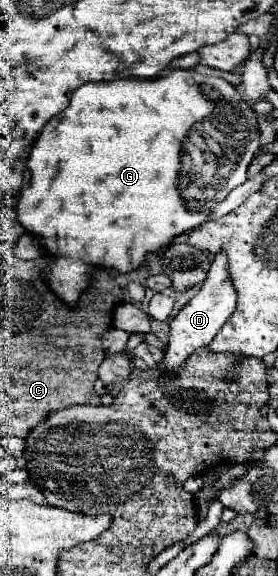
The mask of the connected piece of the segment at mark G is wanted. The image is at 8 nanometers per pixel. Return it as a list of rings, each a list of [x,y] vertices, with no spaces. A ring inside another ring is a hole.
[[[174,70],[166,78],[152,78],[152,80],[140,80],[140,78],[126,78],[126,80],[112,80],[112,82],[90,82],[80,86],[72,96],[66,110],[62,110],[56,118],[52,118],[36,138],[32,152],[28,156],[26,168],[30,174],[30,184],[22,187],[20,191],[20,202],[16,206],[18,210],[18,222],[32,234],[42,236],[42,244],[52,254],[54,263],[44,268],[44,280],[48,280],[50,288],[56,290],[60,298],[64,298],[68,304],[74,304],[80,292],[88,286],[88,266],[104,266],[104,268],[116,268],[120,272],[130,272],[144,264],[144,256],[148,252],[164,250],[174,236],[192,230],[200,222],[204,222],[204,214],[188,214],[184,210],[184,202],[180,202],[180,194],[194,194],[192,190],[210,190],[210,194],[230,194],[236,186],[240,186],[246,180],[246,168],[252,162],[260,148],[260,132],[258,132],[258,120],[238,90],[228,84],[224,78],[214,76],[200,76],[192,70]]]

